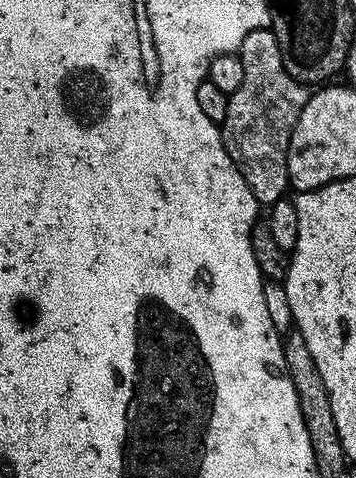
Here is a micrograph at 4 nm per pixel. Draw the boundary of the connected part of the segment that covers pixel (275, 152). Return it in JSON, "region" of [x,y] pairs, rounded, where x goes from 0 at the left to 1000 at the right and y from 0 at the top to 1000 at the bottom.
{"region":[[[764,61],[697,71],[677,94],[671,119],[683,134],[683,176],[671,176],[671,184],[643,199],[638,243],[615,259],[621,291],[725,425],[753,435],[803,412],[815,395],[806,360],[812,295],[874,188],[860,174],[831,172],[817,151],[795,142],[784,84],[772,84]]]}

